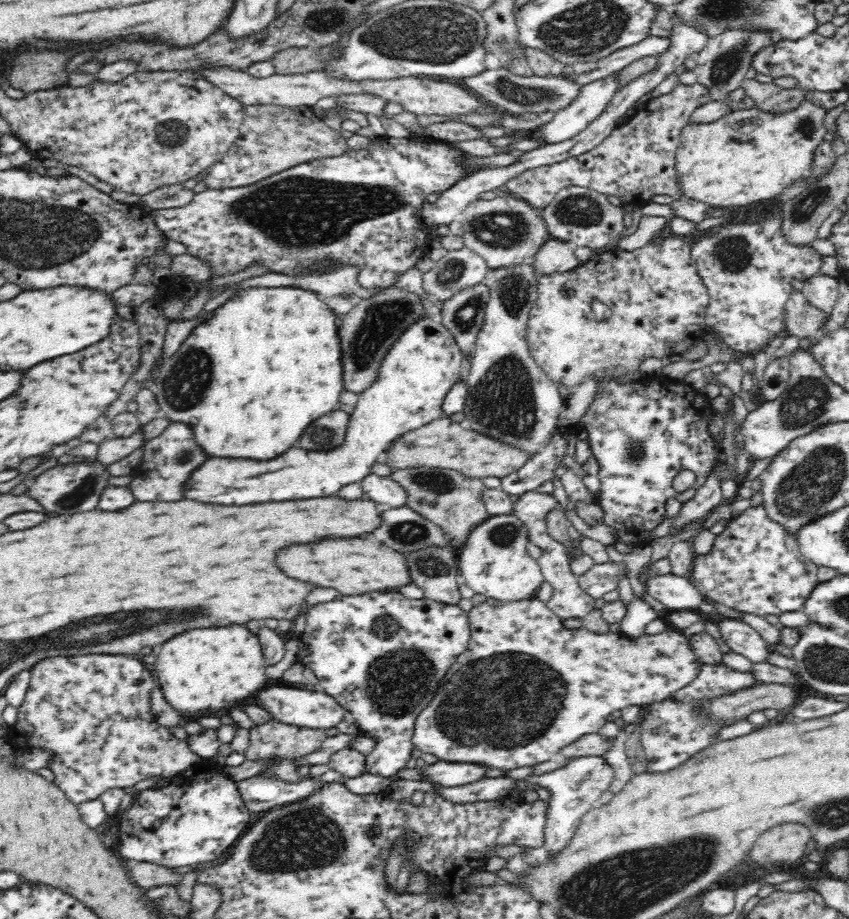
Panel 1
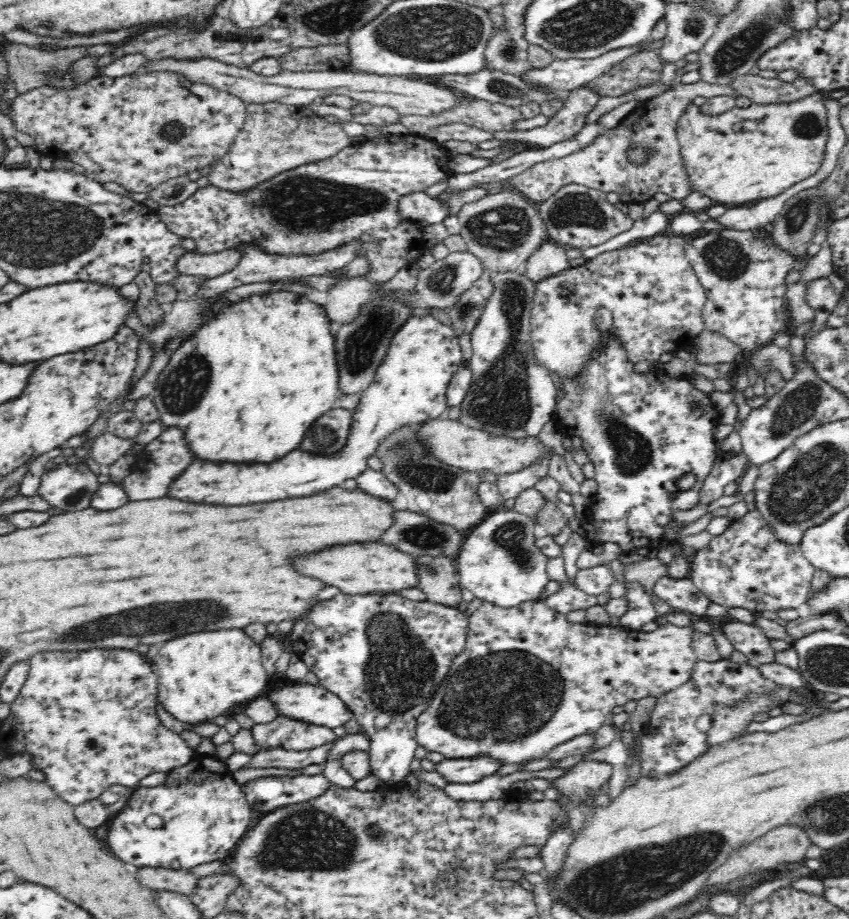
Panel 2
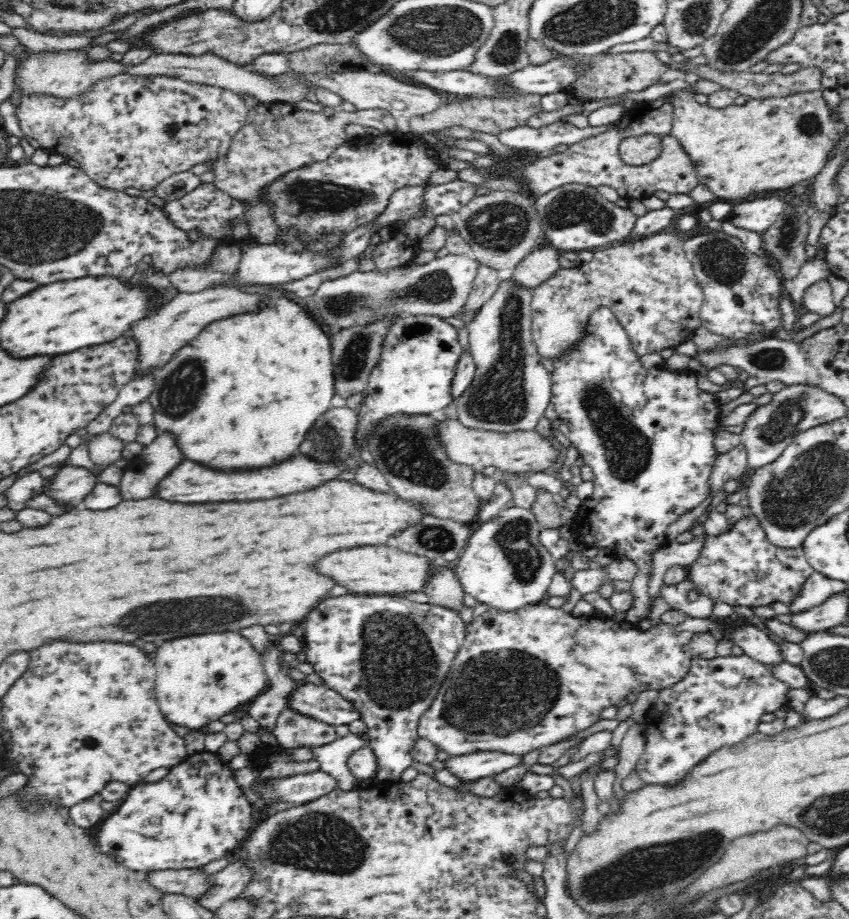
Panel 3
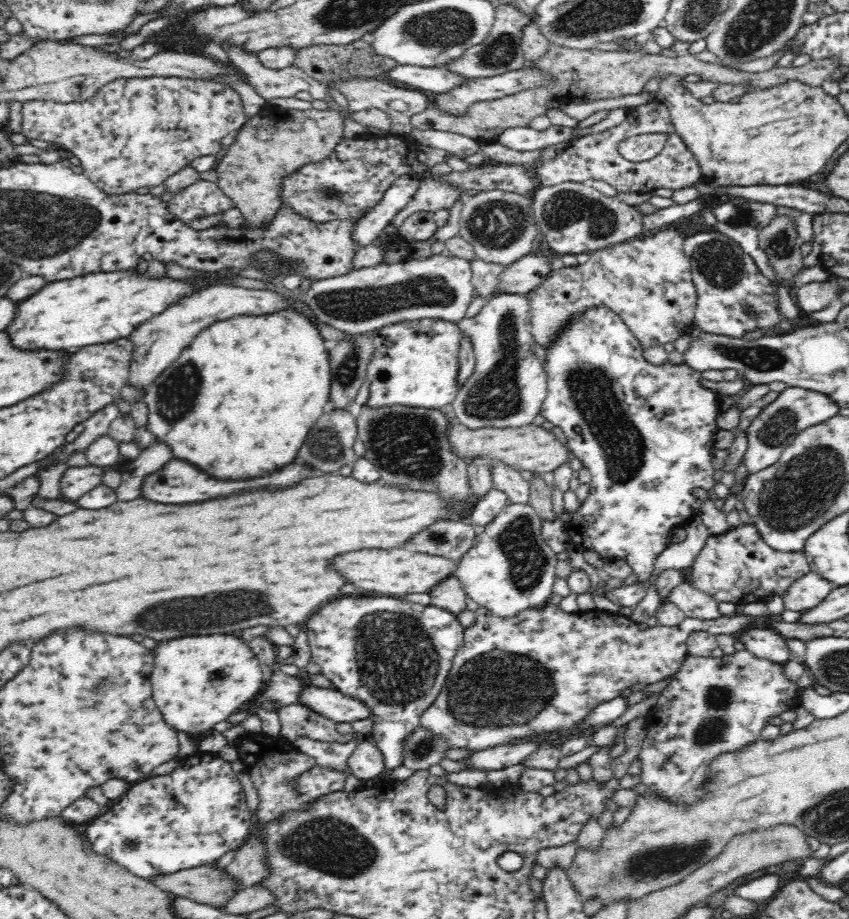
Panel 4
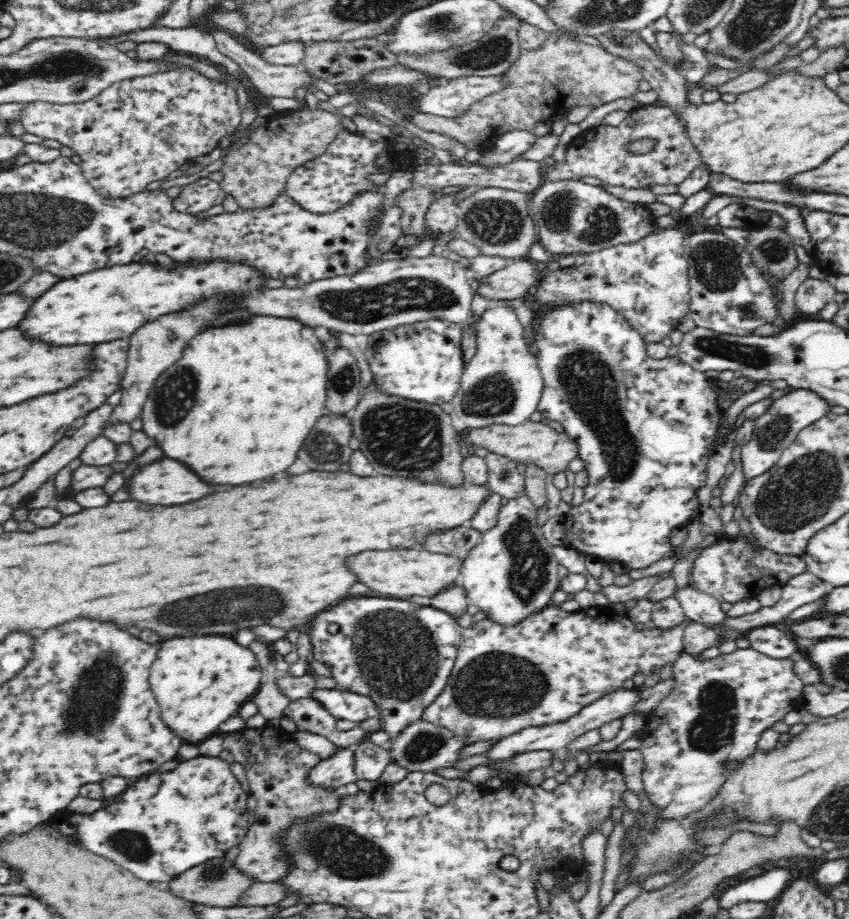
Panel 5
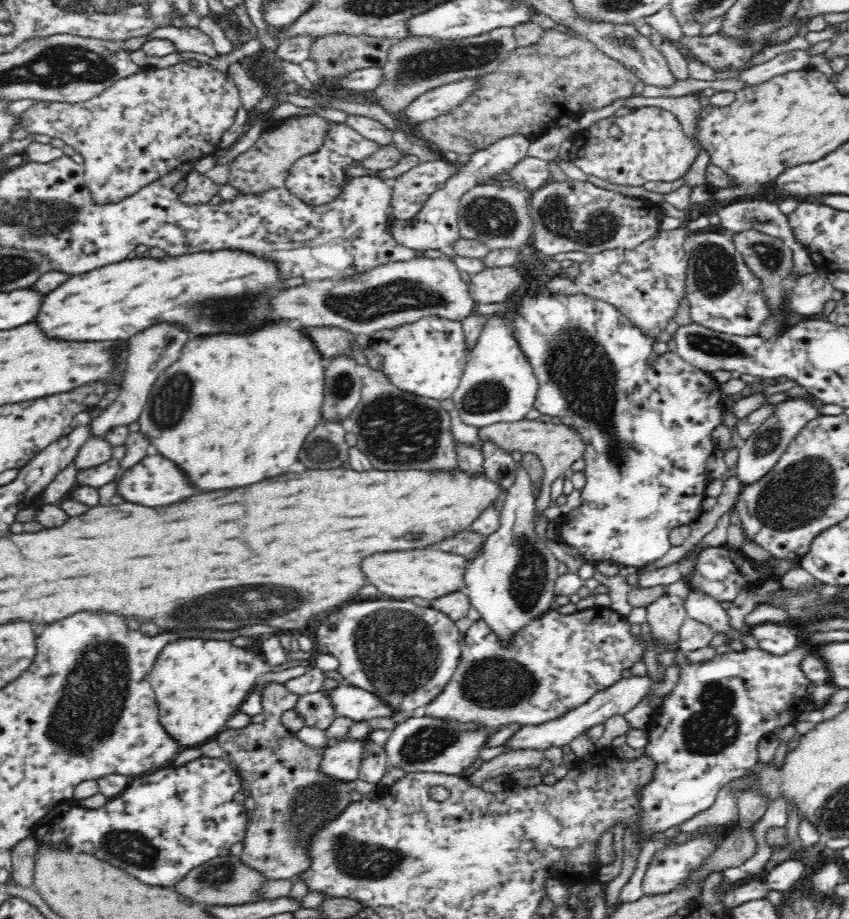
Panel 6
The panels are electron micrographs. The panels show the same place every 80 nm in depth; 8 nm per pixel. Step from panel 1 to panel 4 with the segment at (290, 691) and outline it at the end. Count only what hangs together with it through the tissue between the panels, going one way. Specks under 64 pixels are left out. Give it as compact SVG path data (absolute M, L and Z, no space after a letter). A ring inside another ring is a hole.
M310 684L300 692L298 704L310 708L336 724L352 723L370 716L370 709L364 702L353 700L332 687L318 688Z

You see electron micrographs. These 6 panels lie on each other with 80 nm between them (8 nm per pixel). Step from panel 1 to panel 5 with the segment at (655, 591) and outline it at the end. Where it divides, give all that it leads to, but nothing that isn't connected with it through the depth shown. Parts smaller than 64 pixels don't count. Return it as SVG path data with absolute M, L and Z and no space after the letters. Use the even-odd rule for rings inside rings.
M690 585L677 588L673 596L683 608L686 618L696 623L716 625L727 616L720 607L720 601Z

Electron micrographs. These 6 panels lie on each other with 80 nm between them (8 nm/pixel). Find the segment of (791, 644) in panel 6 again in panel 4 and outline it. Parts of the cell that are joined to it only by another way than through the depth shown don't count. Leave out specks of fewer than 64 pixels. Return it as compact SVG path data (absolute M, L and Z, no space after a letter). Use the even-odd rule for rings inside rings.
M752 627L735 636L755 658L784 664L792 659L785 638L766 627Z

